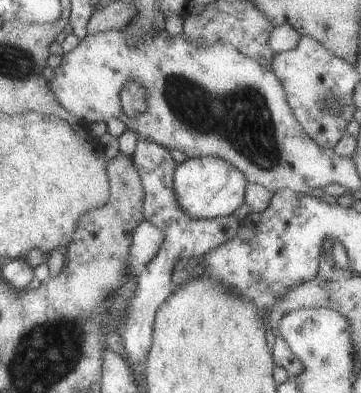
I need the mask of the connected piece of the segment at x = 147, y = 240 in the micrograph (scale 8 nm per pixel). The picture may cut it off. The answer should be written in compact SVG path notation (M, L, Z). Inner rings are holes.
M142 220L134 228L132 243L128 249L130 275L142 269L156 255L160 243L162 243L162 231L158 231L158 228L150 225L148 221Z

